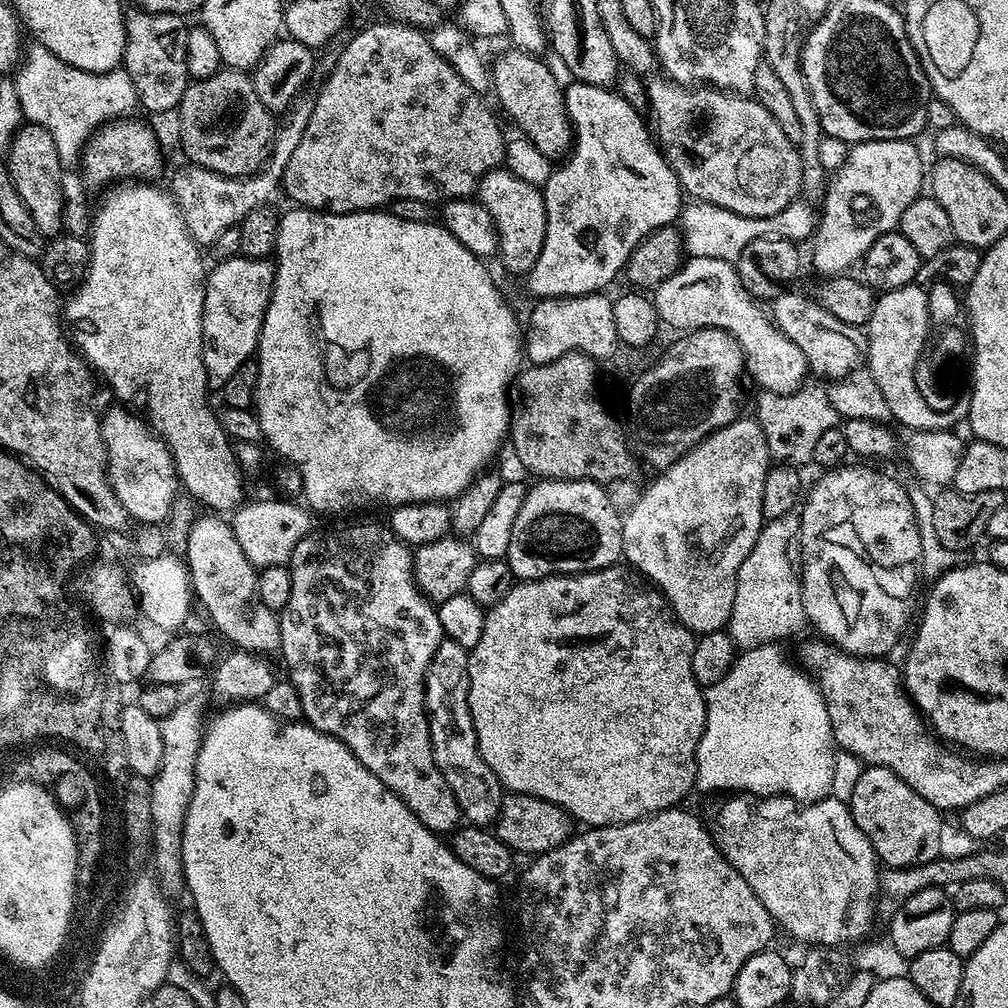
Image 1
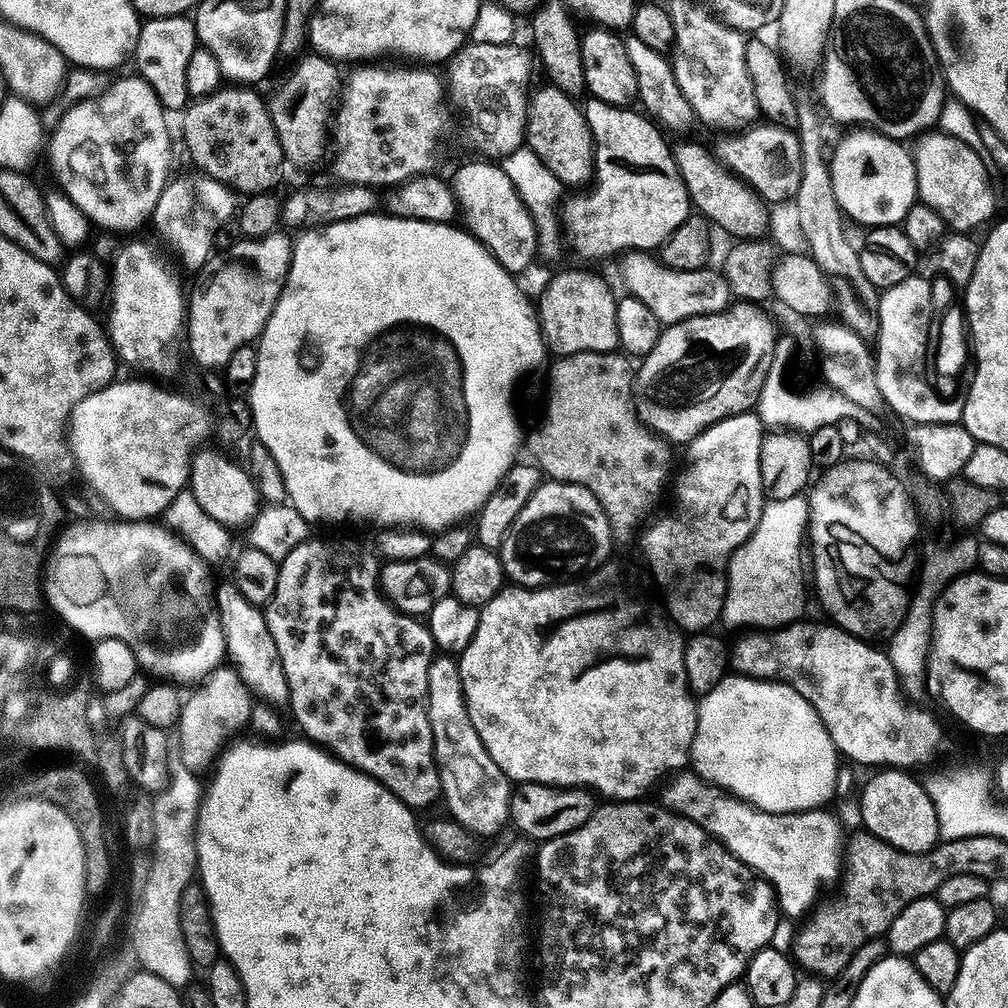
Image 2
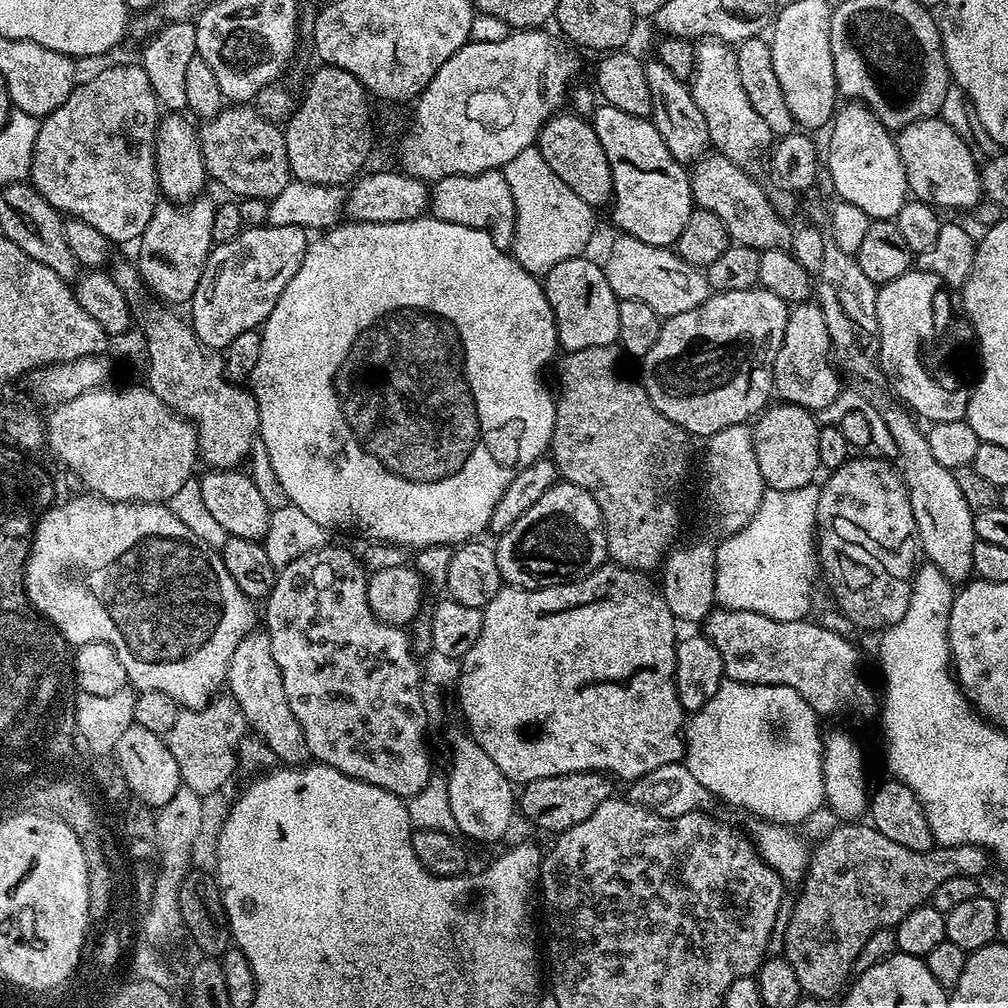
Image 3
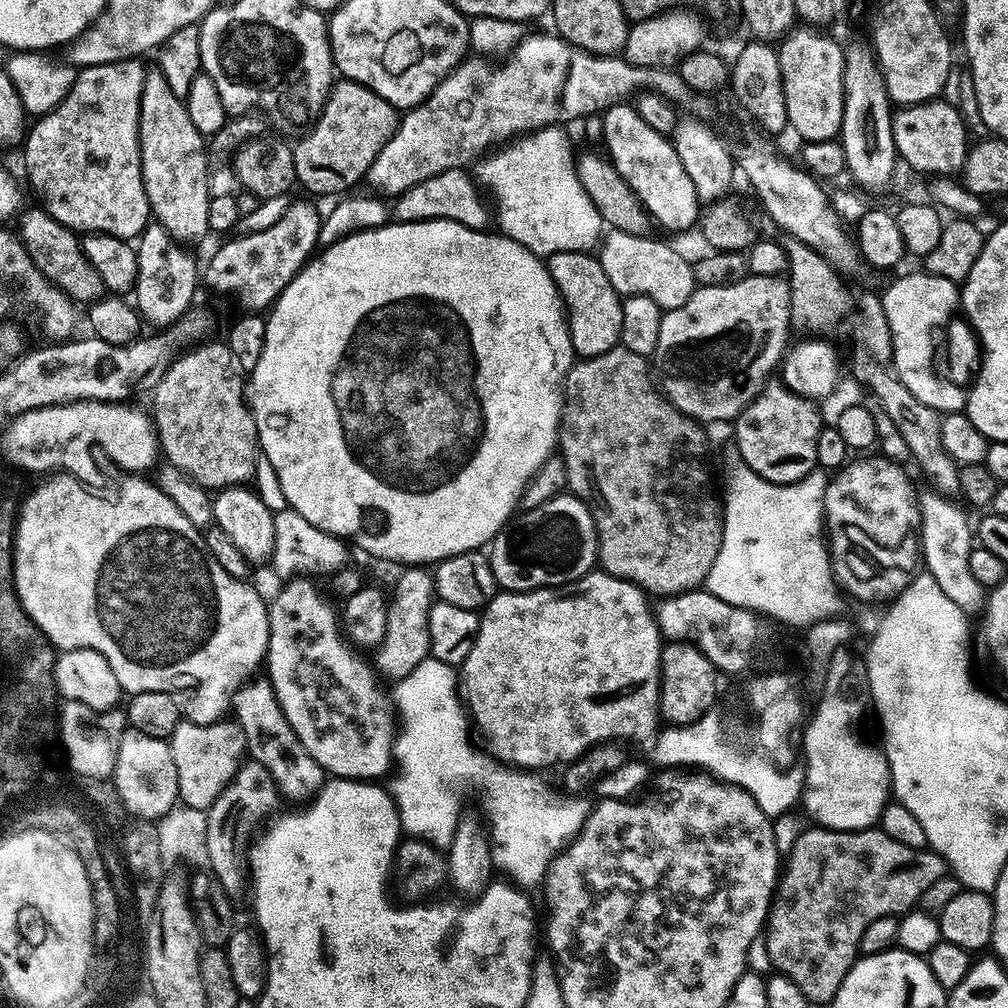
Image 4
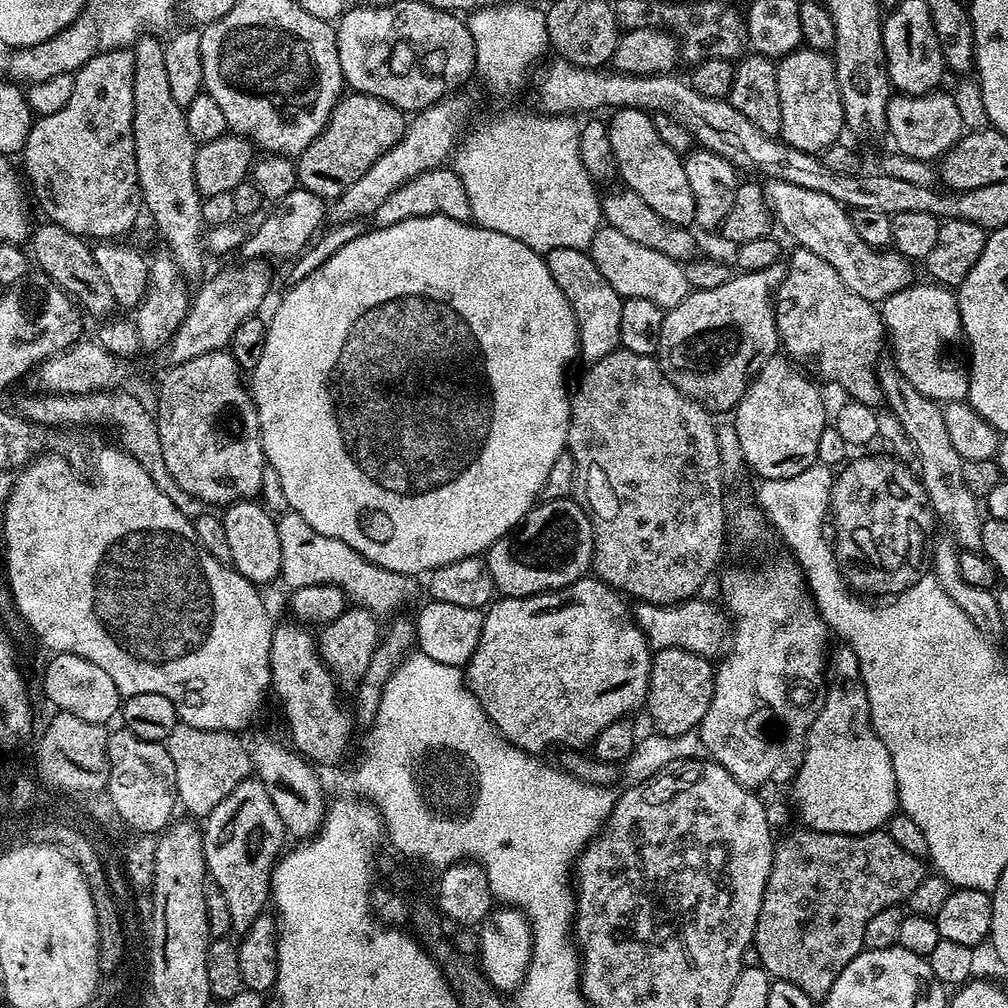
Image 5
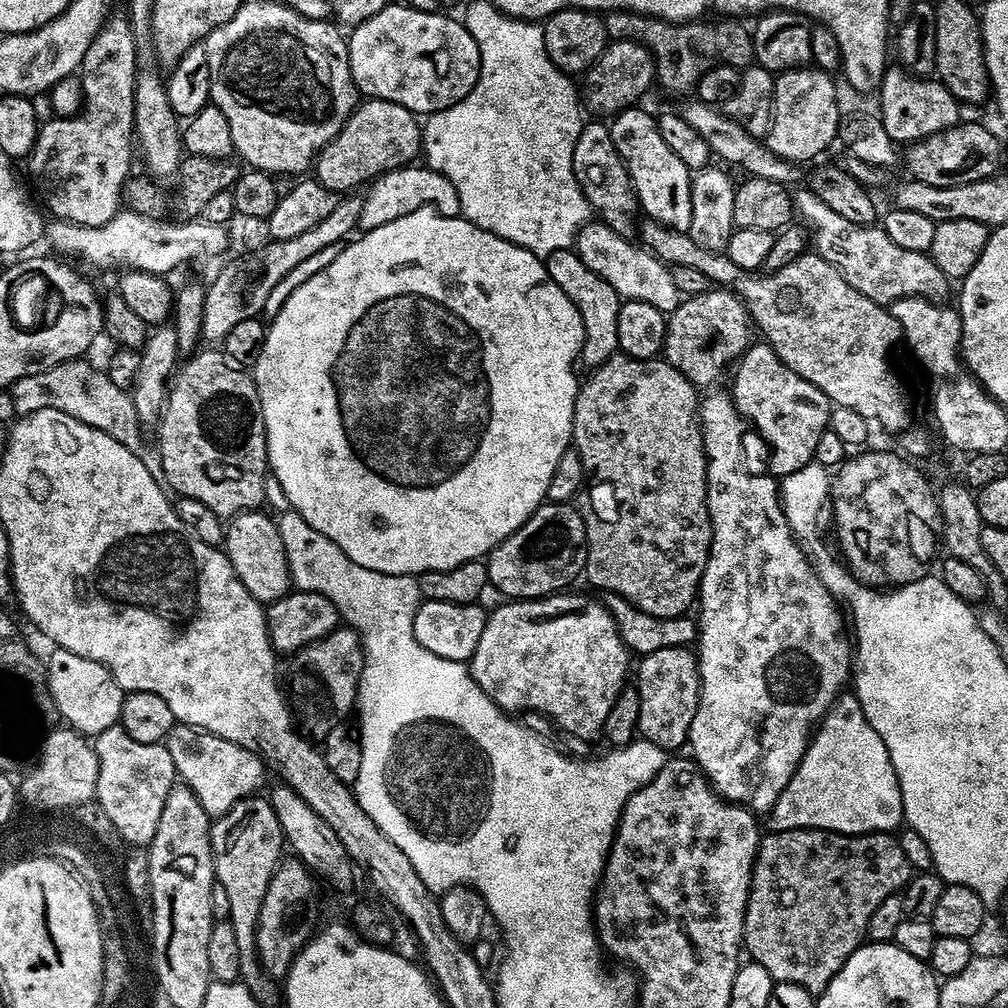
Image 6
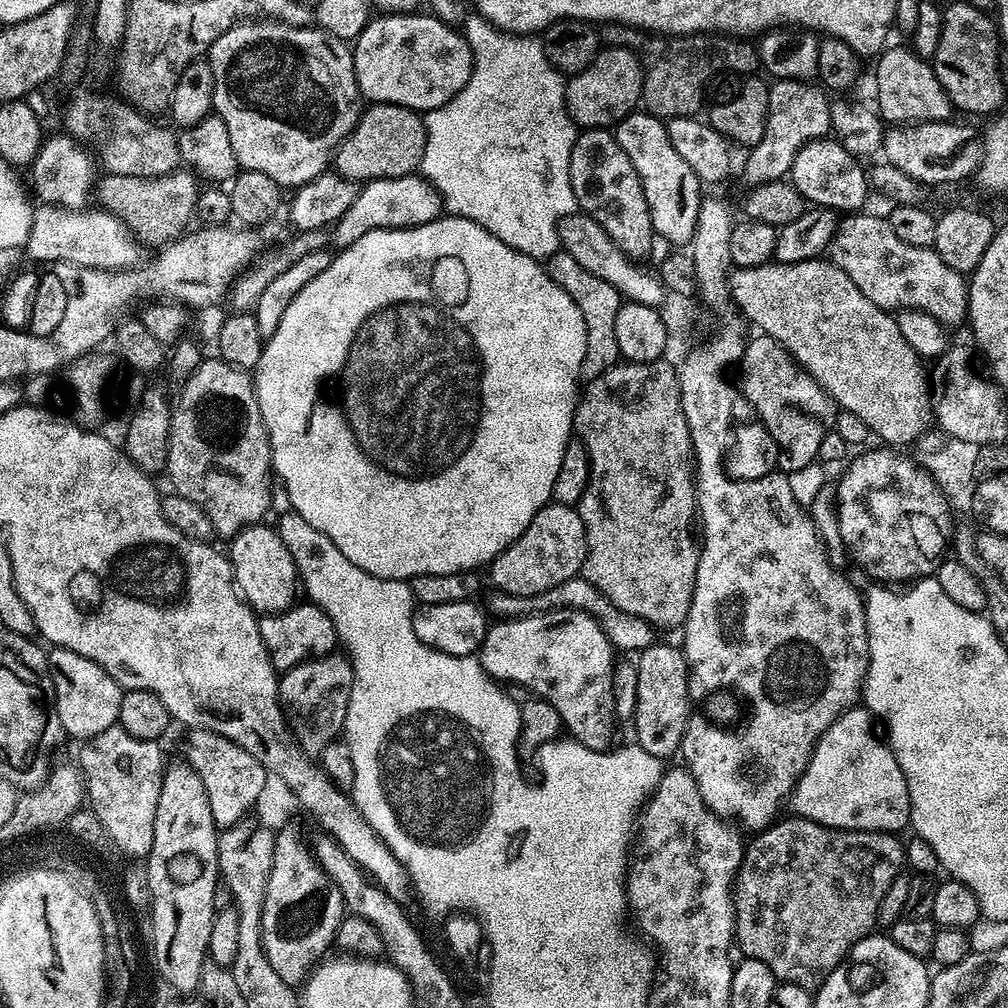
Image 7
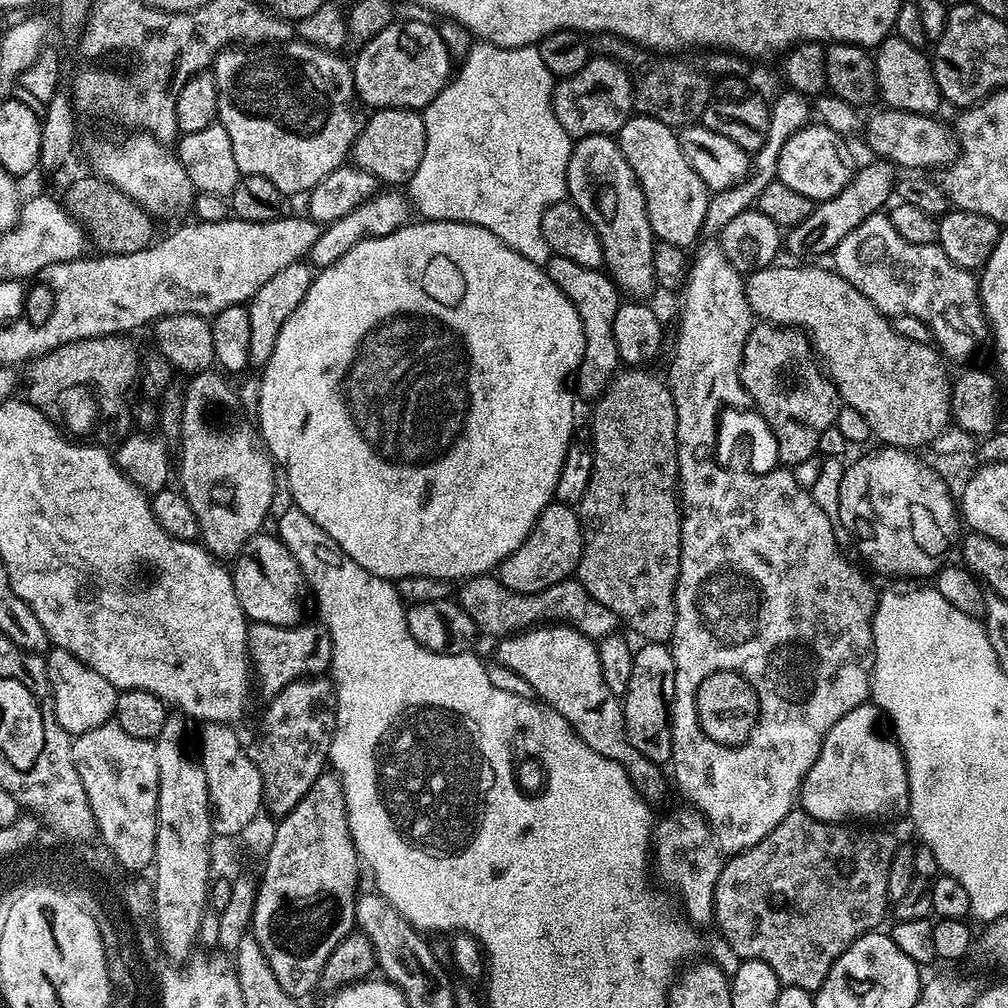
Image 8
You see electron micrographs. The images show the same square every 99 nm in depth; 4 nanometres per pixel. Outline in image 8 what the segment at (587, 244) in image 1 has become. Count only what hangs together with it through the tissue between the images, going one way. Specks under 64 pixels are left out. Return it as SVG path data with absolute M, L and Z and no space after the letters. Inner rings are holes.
M633 114L618 133L618 143L642 186L653 237L674 242L682 249L697 243L710 193L702 178L694 174L690 162L686 162L679 135L654 118Z

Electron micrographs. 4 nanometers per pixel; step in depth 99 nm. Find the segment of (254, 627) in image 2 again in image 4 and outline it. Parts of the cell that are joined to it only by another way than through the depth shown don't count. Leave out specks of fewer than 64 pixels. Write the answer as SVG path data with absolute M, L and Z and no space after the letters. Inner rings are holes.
M249 678L232 693L231 711L242 726L242 734L246 734L247 755L251 759L262 762L266 770L274 778L281 797L289 796L296 802L304 802L316 795L326 783L326 773L314 758L306 751L306 746L298 742L298 734L286 722L286 714L282 714L282 706L278 706L278 698L274 694L274 686L268 679Z

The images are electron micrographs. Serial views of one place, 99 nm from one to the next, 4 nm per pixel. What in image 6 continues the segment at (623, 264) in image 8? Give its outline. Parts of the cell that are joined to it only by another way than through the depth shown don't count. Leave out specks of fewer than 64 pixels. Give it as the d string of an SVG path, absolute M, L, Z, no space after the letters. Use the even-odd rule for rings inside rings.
M585 123L584 129L578 134L578 142L574 142L574 162L572 169L576 175L578 186L588 200L589 209L596 212L599 219L610 230L619 236L631 237L638 228L638 201L636 190L632 186L632 179L624 159L612 141L612 129L607 123Z

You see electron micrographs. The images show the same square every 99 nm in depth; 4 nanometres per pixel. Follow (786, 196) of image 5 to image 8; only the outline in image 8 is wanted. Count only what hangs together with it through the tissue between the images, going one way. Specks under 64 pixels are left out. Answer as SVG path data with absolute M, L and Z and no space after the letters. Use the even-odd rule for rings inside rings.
M875 214L866 218L856 229L846 234L838 242L834 251L836 264L834 270L854 290L858 290L880 312L889 318L897 316L913 316L922 321L934 341L935 347L949 361L968 360L976 352L976 347L990 336L990 325L984 314L984 305L980 302L980 285L977 277L971 271L946 258L946 254L940 249L939 243L935 244L911 244L890 226L887 215Z

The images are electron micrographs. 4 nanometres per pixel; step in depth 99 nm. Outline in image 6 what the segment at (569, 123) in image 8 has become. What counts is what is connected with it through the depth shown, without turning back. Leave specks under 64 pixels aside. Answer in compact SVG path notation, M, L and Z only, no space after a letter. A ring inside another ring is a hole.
M613 40L604 49L596 63L583 73L584 88L582 84L582 104L585 109L592 112L601 112L611 117L613 114L623 112L625 108L633 107L636 100L648 87L653 87L656 79L656 57L646 46L633 40Z

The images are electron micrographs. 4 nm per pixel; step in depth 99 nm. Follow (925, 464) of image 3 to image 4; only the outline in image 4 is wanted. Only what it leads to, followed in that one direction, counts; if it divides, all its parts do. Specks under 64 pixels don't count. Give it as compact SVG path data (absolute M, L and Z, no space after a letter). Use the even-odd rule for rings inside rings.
M929 490L930 492L919 493L920 501L920 551L922 553L922 564L928 573L938 582L938 586L950 602L954 602L966 614L979 609L986 599L986 589L974 579L974 574L970 574L970 554L974 547L974 524L968 521L968 516L963 512L965 509L952 501L945 493L939 490Z

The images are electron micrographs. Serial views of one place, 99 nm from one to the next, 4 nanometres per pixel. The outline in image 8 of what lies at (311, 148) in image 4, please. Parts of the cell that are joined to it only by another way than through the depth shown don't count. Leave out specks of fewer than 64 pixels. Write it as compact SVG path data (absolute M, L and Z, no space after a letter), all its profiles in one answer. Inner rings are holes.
M378 108L371 115L369 120L367 117L363 121L361 130L356 135L356 142L352 145L350 156L355 167L374 174L381 185L407 185L422 163L422 154L426 154L423 115L410 108Z

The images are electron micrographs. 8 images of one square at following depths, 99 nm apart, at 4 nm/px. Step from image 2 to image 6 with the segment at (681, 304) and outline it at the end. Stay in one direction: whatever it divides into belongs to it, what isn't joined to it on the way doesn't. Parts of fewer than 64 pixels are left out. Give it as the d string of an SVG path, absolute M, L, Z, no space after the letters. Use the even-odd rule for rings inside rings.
M589 222L578 230L574 251L582 262L586 262L586 266L590 266L590 270L594 270L594 274L598 274L598 278L610 282L610 286L614 286L616 293L624 300L650 302L650 306L659 312L671 314L682 299L678 286L674 286L672 268L663 264L647 248L632 242L629 237L619 236L602 222Z

